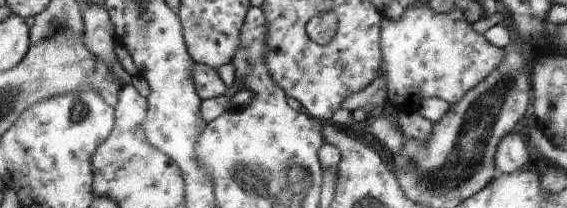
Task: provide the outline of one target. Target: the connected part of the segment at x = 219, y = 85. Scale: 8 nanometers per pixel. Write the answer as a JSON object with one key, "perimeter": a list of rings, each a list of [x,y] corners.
{"perimeter":[[[191,64],[188,80],[201,101],[219,98],[227,91],[227,87],[221,81],[217,70],[205,64]]]}

